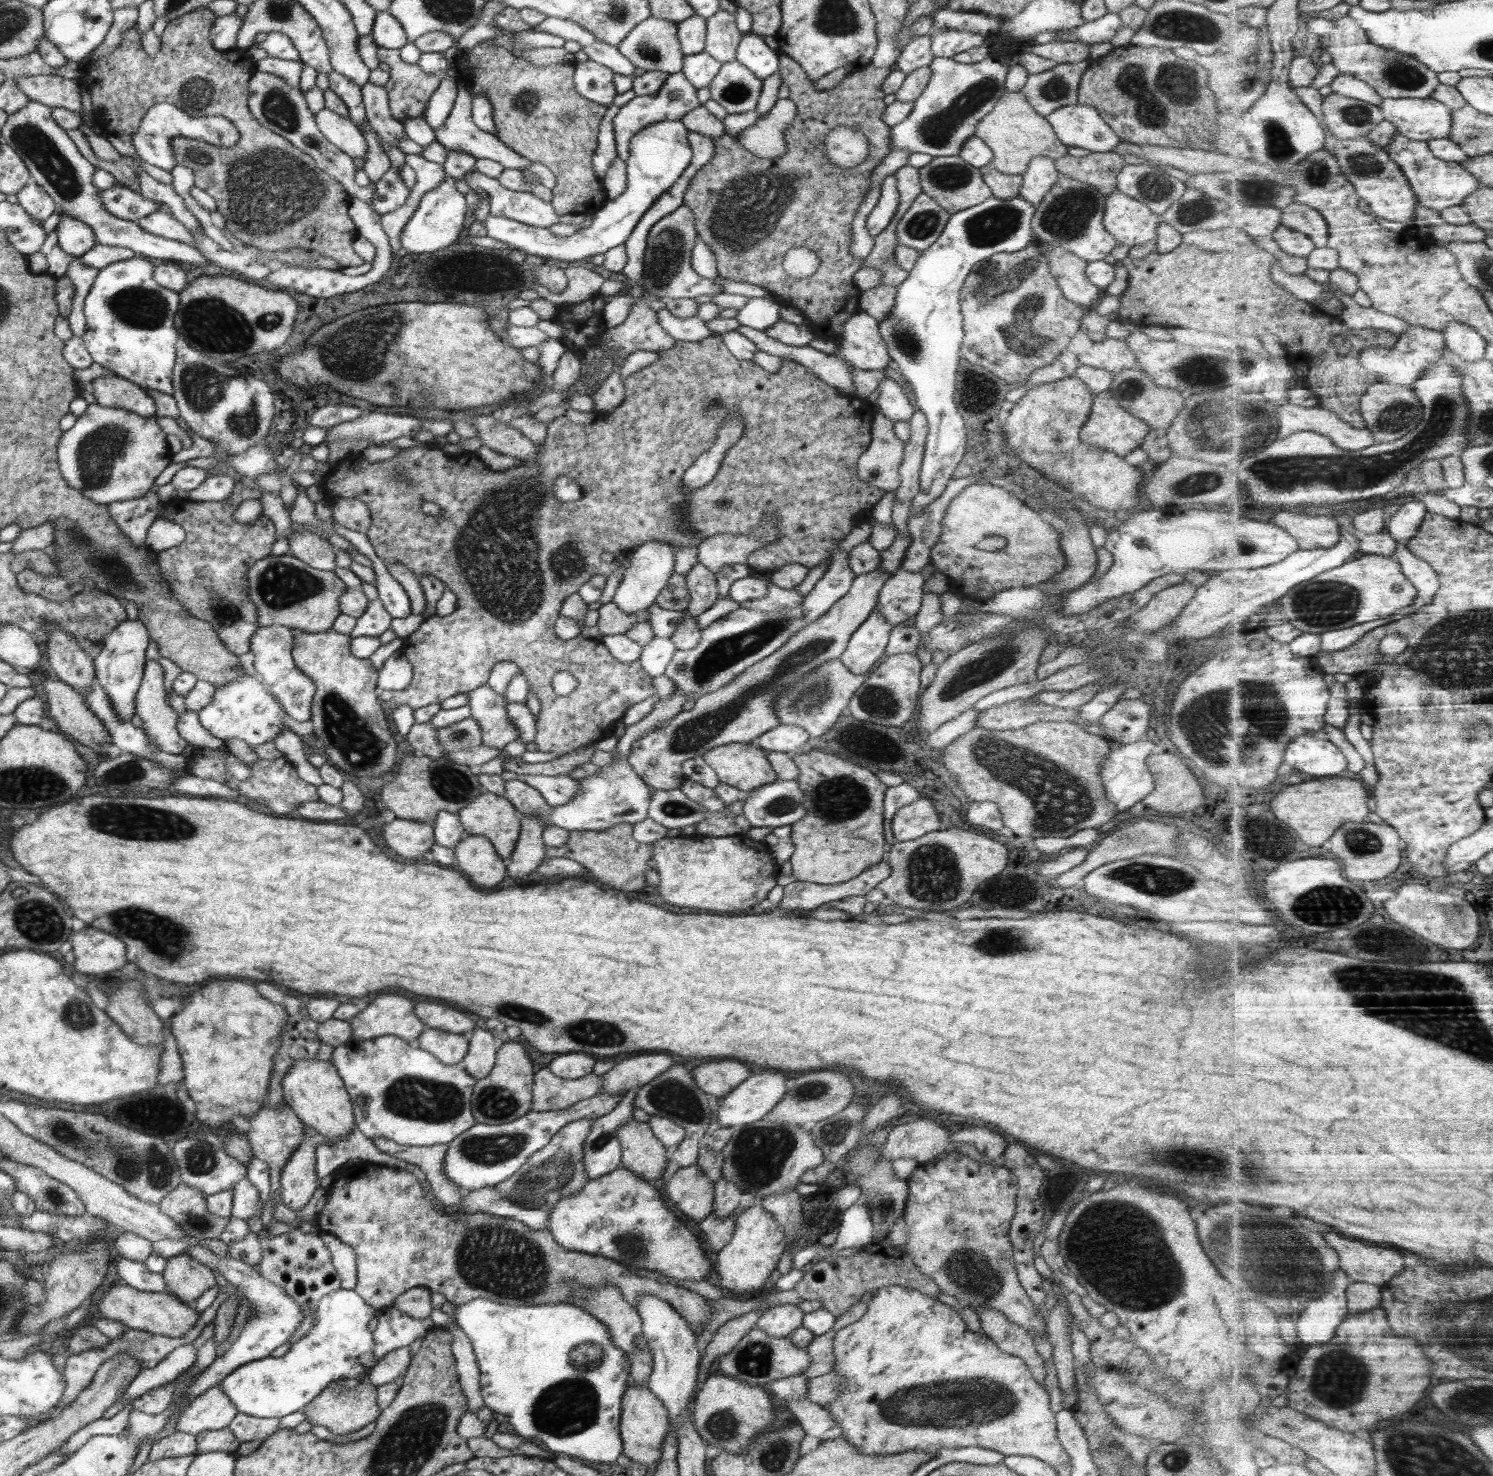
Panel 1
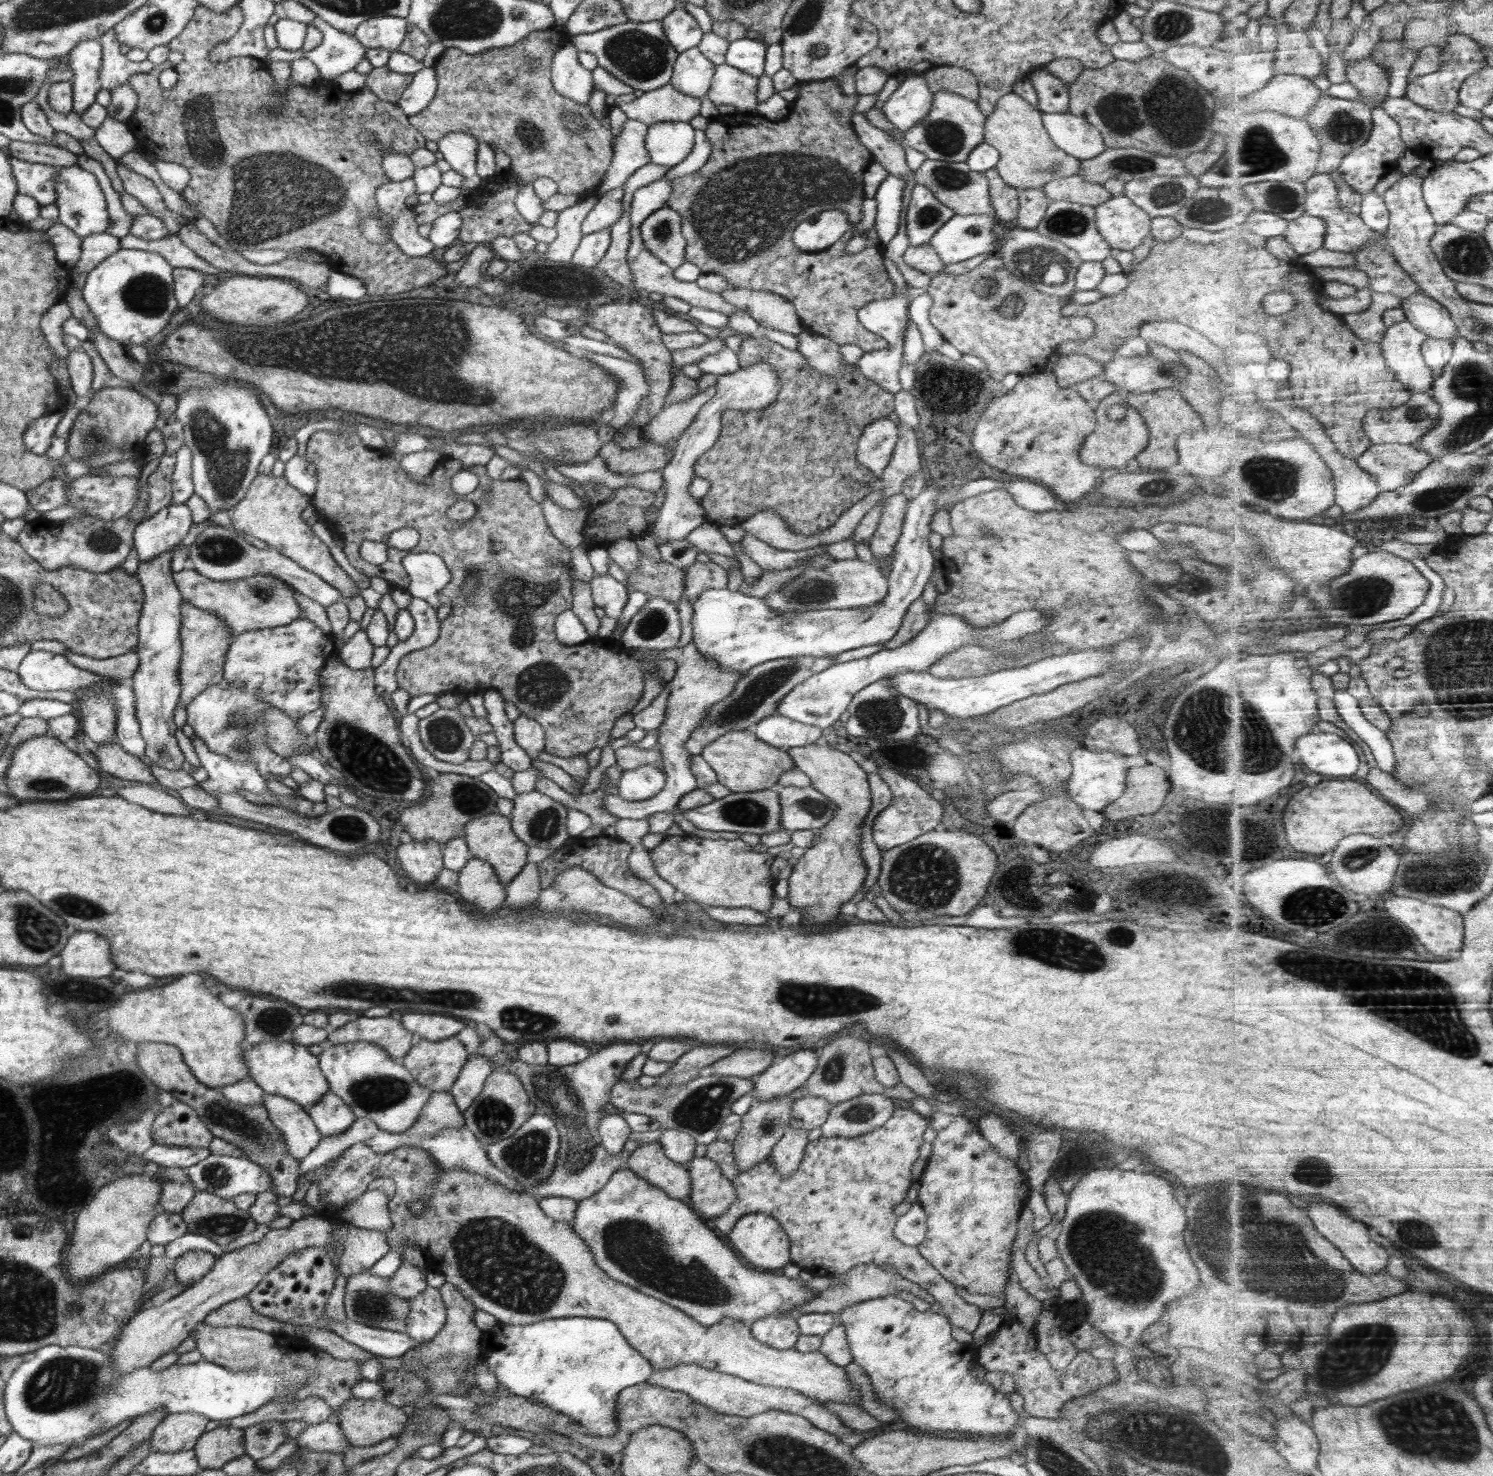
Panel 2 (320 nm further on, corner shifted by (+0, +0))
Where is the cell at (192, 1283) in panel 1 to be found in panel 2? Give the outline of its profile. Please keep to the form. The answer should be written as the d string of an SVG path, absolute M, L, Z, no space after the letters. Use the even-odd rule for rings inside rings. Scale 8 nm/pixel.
M202 1250L186 1251L182 1256L175 1258L173 1280L185 1285L198 1282L216 1264L216 1257Z

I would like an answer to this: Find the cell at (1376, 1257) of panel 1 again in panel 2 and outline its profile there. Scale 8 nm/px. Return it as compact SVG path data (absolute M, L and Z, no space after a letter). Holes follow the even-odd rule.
M1310 1204L1308 1206L1308 1214L1312 1214L1312 1220L1316 1222L1318 1230L1330 1238L1332 1242L1336 1242L1336 1246L1340 1246L1340 1250L1352 1261L1352 1264L1365 1273L1379 1273L1384 1271L1388 1262L1390 1262L1390 1254L1386 1248L1382 1248L1378 1242L1372 1240L1372 1234L1368 1230L1368 1226L1364 1222L1358 1222L1354 1218L1350 1218L1348 1214L1344 1214L1342 1210L1330 1206L1330 1204Z

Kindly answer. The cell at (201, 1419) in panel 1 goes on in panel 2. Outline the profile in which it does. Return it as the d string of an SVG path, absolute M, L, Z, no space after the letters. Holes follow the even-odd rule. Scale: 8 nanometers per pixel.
M197 1413L168 1415L154 1427L149 1440L151 1450L174 1453L193 1449L208 1422L208 1418Z

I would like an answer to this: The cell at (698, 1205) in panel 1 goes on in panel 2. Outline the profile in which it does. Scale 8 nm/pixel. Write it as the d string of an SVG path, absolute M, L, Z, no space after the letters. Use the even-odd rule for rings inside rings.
M694 1157L686 1164L691 1178L689 1205L704 1219L724 1214L736 1200L733 1182L728 1180L716 1162Z

